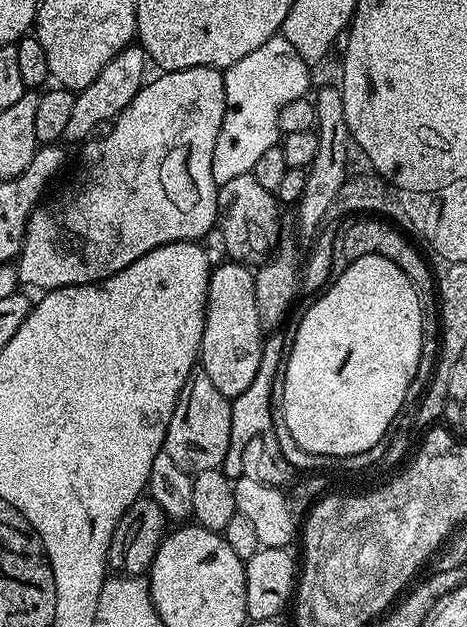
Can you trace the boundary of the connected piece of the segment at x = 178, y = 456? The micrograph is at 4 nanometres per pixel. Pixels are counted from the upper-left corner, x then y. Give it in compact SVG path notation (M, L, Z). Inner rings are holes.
M203 368L193 369L192 375L182 384L182 392L174 404L174 416L170 416L170 428L164 437L163 453L178 464L190 475L207 470L219 470L226 460L226 452L230 452L230 424L232 423L232 403L222 392L218 392L218 387L210 381L210 376L206 376Z

